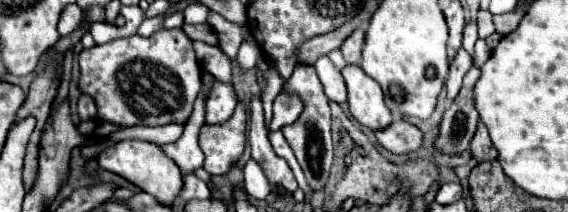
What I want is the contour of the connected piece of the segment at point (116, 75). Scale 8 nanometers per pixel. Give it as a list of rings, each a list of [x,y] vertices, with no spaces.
[[[182,28],[160,30],[144,38],[140,34],[96,44],[78,56],[82,94],[94,98],[98,120],[124,126],[162,126],[170,122],[186,124],[192,104],[200,92],[200,64],[194,56],[192,42]]]

